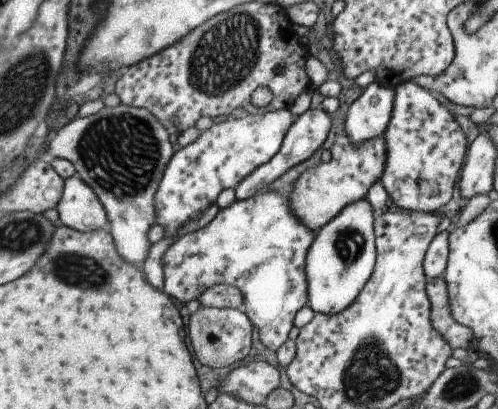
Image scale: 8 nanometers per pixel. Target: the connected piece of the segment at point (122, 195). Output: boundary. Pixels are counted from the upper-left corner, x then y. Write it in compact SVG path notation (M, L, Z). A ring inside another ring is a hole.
M119 103L111 108L102 108L97 114L76 118L53 132L53 139L44 144L45 160L53 157L65 158L73 165L75 176L79 177L99 199L104 208L109 234L112 236L117 254L124 261L141 265L151 245L146 237L154 224L153 193L159 184L161 173L168 158L174 153L169 143L168 132L148 110L125 106Z

